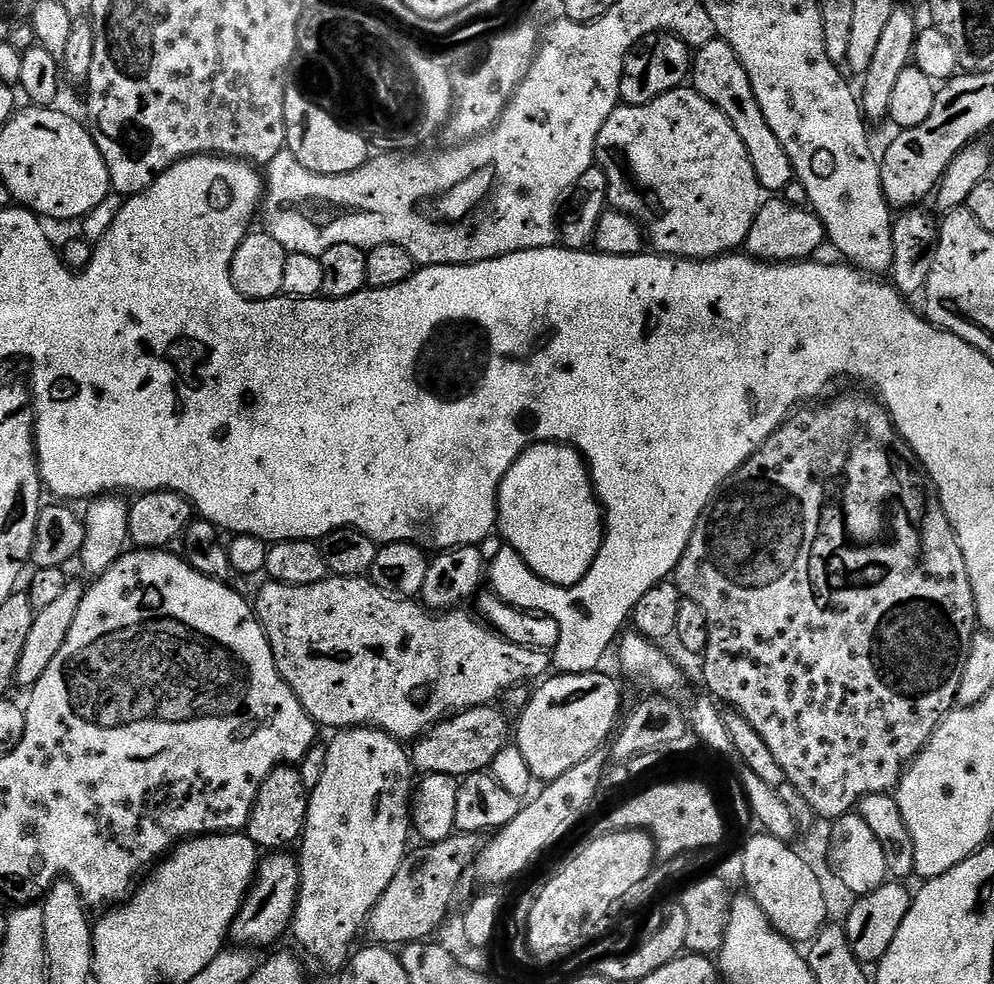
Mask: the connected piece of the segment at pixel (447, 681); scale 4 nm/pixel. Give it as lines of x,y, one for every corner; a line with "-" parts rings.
329,575
322,582
310,586
290,586
275,582
264,582
260,593
254,599
254,611
264,627
266,638
272,647
274,662
278,666
278,674
294,690
298,702
308,711
311,720
315,720
321,729
343,730
346,728
378,728
381,732
390,734
394,739
401,742
411,742
417,736
423,736
428,729
440,723
445,717
464,712
468,708
482,708
499,701
501,697
512,688
527,685
530,681
539,681
547,677
550,672
550,656
547,651
527,648
515,645
506,637
500,635
495,629
485,626
473,613
468,610
449,610
443,614
433,615
423,604
412,598
397,598
389,596
378,585
373,584
371,579
362,576
333,576

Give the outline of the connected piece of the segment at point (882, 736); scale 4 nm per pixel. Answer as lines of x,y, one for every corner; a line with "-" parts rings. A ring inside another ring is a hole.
871,395
868,396
836,396
833,400
825,399
820,402
825,402
825,404
817,403
815,405
817,408
813,412
804,412
805,410
793,412
785,420
783,426
774,430
774,434
770,434
770,438
766,438
762,447
724,483
716,497
705,506
704,513
698,518
698,526
694,526
694,534
690,534
690,542
686,546
674,573
674,582
680,587
681,597
696,603
697,606
702,606
702,611
706,613
710,642
704,651
702,663
704,663
704,684
713,692
709,693
721,705
728,704
724,706
743,714
746,722
750,722
750,726
754,726
754,730
758,730
758,734
762,734
762,742
766,742
770,754
774,754
778,766
782,766
785,781
793,784
798,790
798,794
802,794
802,798
812,809
813,817
819,818
821,816
827,822
833,822
840,816
851,813
859,805
862,798
866,798
870,794
891,793
899,784
908,765
930,742
936,727
947,718
949,712
957,707
958,682
962,682
962,670
966,670
970,638
974,638
974,634
978,630
974,590
970,586
970,574
966,574
966,558
962,558
962,550
958,546
954,530
942,510
940,495
936,493
935,488
930,486
928,473
920,467
920,462
912,453
912,448
900,436
896,425
892,423
892,416
888,413
887,408
880,403
879,399
873,398

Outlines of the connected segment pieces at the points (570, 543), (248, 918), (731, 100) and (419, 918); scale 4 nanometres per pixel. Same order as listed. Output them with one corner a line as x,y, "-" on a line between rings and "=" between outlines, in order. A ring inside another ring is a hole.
555,441
532,444
515,460
500,483
496,517
496,530
505,545
518,553
536,576
560,588
569,588
580,582
603,548
603,508
593,490
588,465
575,448
=
280,850
259,861
256,879
244,904
232,923
231,939
237,945
247,946
252,950
261,950
267,944
280,940
291,929
292,915
296,913
296,899
300,893
300,861
295,855
=
719,38
706,42
706,46
695,49
690,84
699,96
706,98
706,102
718,106
734,130
738,130
738,138
742,138
746,146
754,174
758,174
758,182
765,193
783,193
787,184
794,180
792,163
786,150
782,150
782,142
774,138
774,130
770,130
770,122
766,122
758,98
754,98
754,86
750,86
750,78
738,54
734,54
730,45
=
456,832
437,844
429,843
427,847
409,851
404,857
394,882
386,886
382,898
368,915
366,936
374,944
385,946
403,946
418,944
429,939
428,936
448,916
452,903
456,900
456,891
464,880
464,875
473,871
482,840
475,832

